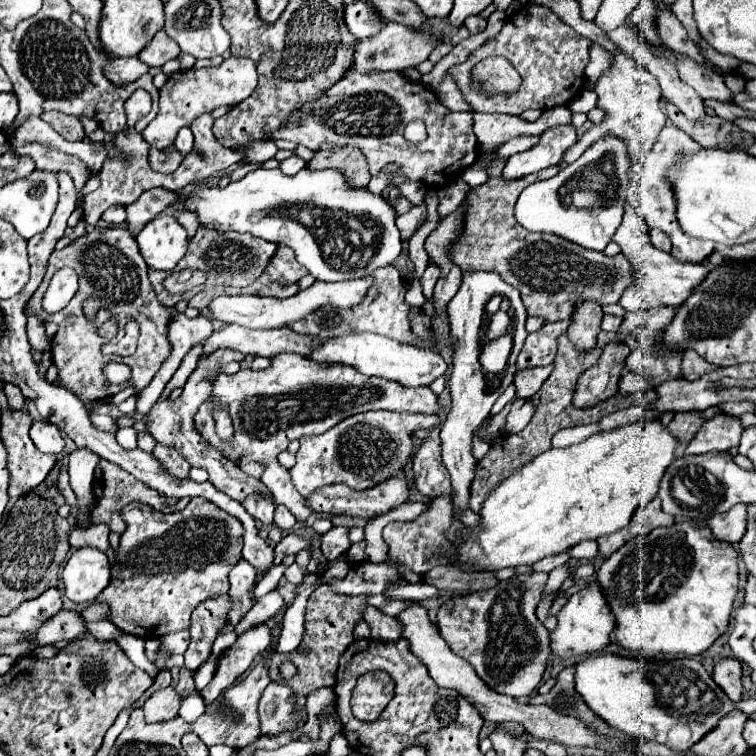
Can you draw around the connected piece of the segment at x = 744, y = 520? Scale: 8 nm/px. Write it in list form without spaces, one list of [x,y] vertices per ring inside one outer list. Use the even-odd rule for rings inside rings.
[[[736,505],[732,507],[732,511],[708,519],[708,527],[712,529],[712,533],[718,539],[730,543],[740,543],[746,525],[748,525],[748,505]]]

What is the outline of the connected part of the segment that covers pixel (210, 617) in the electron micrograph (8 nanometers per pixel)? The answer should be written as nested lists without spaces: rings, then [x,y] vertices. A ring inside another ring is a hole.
[[[228,593],[206,599],[196,607],[192,613],[190,645],[184,653],[186,669],[196,671],[208,659],[214,639],[228,625],[228,607],[232,607],[232,597]]]

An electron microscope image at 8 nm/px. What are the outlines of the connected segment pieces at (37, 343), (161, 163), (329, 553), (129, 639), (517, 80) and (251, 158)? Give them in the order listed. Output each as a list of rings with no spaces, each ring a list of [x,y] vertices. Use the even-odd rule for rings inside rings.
[[[30,315],[26,329],[28,329],[28,341],[30,341],[34,351],[50,351],[50,341],[44,333],[44,323],[42,321],[38,321],[34,315]]]
[[[172,145],[164,151],[158,151],[158,149],[150,149],[150,165],[154,171],[160,171],[160,173],[170,173],[170,171],[176,171],[176,167],[180,167],[182,163],[182,155],[178,153],[178,149]]]
[[[332,527],[326,535],[322,535],[322,553],[328,561],[334,561],[336,557],[344,555],[348,547],[350,547],[350,539],[346,527]]]
[[[124,633],[122,637],[117,637],[116,641],[118,641],[120,647],[126,651],[126,655],[132,659],[132,663],[136,663],[136,667],[140,667],[140,669],[146,671],[148,675],[152,675],[152,679],[156,679],[158,667],[148,659],[146,649],[144,649],[144,639],[132,637],[132,635]]]
[[[488,57],[480,61],[472,70],[475,82],[481,82],[480,88],[488,95],[513,94],[520,89],[522,77],[504,57]]]
[[[256,141],[256,143],[252,143],[252,147],[248,147],[248,151],[244,153],[242,163],[262,163],[262,161],[274,157],[276,151],[278,151],[276,143],[272,143],[272,141]]]

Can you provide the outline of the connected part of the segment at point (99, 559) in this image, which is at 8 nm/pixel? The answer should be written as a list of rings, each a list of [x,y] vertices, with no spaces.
[[[78,549],[64,565],[62,581],[66,597],[74,603],[94,601],[110,583],[112,565],[98,549]]]

